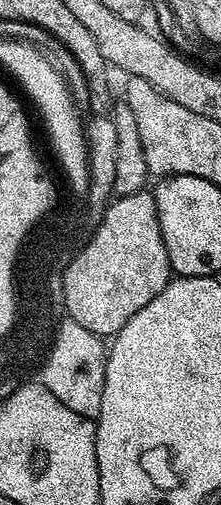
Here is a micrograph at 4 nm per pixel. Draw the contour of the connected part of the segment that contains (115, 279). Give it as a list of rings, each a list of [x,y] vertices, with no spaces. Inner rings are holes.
[[[143,189],[131,195],[123,195],[107,206],[94,235],[86,243],[86,248],[70,261],[64,273],[63,301],[66,305],[66,315],[92,333],[113,337],[132,316],[144,309],[144,305],[148,305],[148,301],[152,301],[152,297],[159,295],[168,286],[171,278],[168,249],[160,233],[160,221],[153,194]]]

